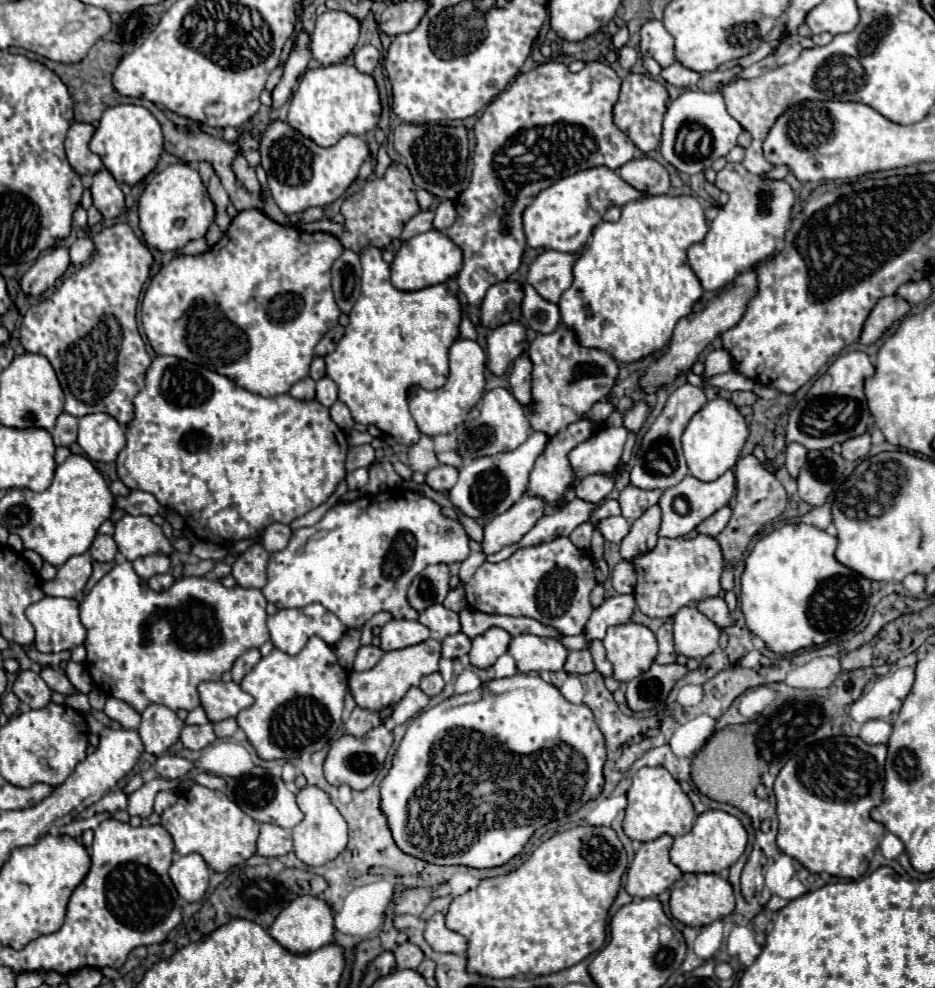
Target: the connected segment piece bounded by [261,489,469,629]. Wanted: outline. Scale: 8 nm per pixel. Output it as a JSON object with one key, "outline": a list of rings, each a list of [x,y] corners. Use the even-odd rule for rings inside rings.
{"outline":[[[395,489],[395,491],[389,491],[389,493],[379,493],[379,495],[363,495],[361,499],[353,501],[353,503],[347,503],[343,505],[343,509],[333,509],[331,515],[337,515],[337,517],[345,517],[345,523],[339,527],[339,529],[333,529],[333,531],[321,531],[317,535],[307,535],[307,527],[305,529],[297,529],[293,533],[293,539],[289,541],[289,545],[283,549],[283,551],[277,551],[277,553],[271,553],[269,557],[269,565],[267,565],[267,585],[263,591],[265,599],[275,603],[277,607],[305,607],[309,603],[321,603],[323,607],[327,607],[329,611],[333,611],[347,627],[355,627],[355,629],[361,629],[375,613],[379,611],[391,611],[393,617],[403,617],[403,619],[417,619],[419,613],[409,605],[407,601],[407,589],[411,585],[411,581],[427,567],[427,565],[433,565],[433,563],[455,563],[455,561],[465,561],[467,555],[469,555],[469,535],[465,533],[463,525],[457,521],[457,519],[451,519],[451,517],[445,517],[441,513],[441,505],[421,493],[415,493],[415,491],[409,491],[409,489]]]}

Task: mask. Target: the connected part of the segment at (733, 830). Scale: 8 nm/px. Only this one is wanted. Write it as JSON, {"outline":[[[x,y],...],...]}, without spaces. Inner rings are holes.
{"outline":[[[705,811],[697,817],[697,823],[687,835],[675,837],[671,847],[671,863],[683,873],[721,873],[729,869],[745,851],[747,831],[741,821],[725,811]]]}

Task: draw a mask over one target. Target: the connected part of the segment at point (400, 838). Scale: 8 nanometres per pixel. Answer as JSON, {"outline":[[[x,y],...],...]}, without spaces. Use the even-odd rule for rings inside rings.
{"outline":[[[517,673],[513,677],[505,677],[505,679],[491,679],[489,683],[483,685],[481,691],[477,693],[465,693],[465,695],[453,695],[451,699],[443,701],[437,707],[425,709],[421,711],[407,727],[397,753],[391,761],[391,769],[387,771],[387,775],[381,781],[381,813],[387,819],[387,827],[393,835],[395,845],[411,857],[423,859],[427,863],[433,865],[465,865],[465,867],[475,867],[475,869],[491,869],[491,867],[501,867],[505,865],[509,859],[513,859],[515,855],[519,855],[523,851],[523,847],[527,845],[529,837],[543,825],[547,825],[553,819],[561,819],[569,813],[575,813],[581,805],[585,805],[587,801],[595,799],[601,795],[603,791],[603,765],[605,765],[605,739],[601,729],[597,727],[595,715],[587,705],[575,705],[569,703],[561,691],[551,685],[545,683],[539,675],[531,675],[531,673]]]}

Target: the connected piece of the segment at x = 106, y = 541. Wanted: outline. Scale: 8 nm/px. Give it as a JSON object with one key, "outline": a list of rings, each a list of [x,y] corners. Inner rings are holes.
{"outline":[[[97,535],[91,545],[91,555],[95,561],[113,561],[117,553],[117,543],[109,535]]]}

